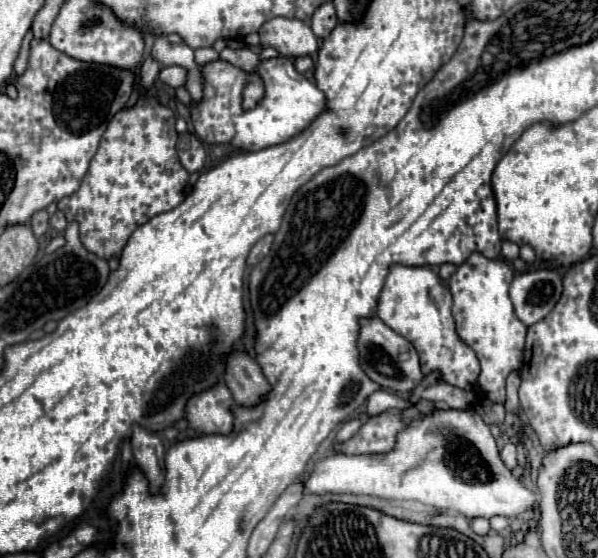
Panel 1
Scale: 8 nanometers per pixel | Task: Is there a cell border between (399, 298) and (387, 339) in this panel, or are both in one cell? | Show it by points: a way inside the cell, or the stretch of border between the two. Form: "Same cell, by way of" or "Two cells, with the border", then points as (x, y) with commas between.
Two cells, with the border (375, 314), (390, 329), (393, 329), (398, 335), (405, 337), (414, 346), (419, 355), (422, 373), (425, 376)

